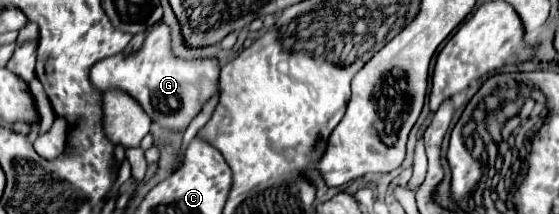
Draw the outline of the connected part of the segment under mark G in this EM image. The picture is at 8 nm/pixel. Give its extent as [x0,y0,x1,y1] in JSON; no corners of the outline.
[89,23,221,133]

